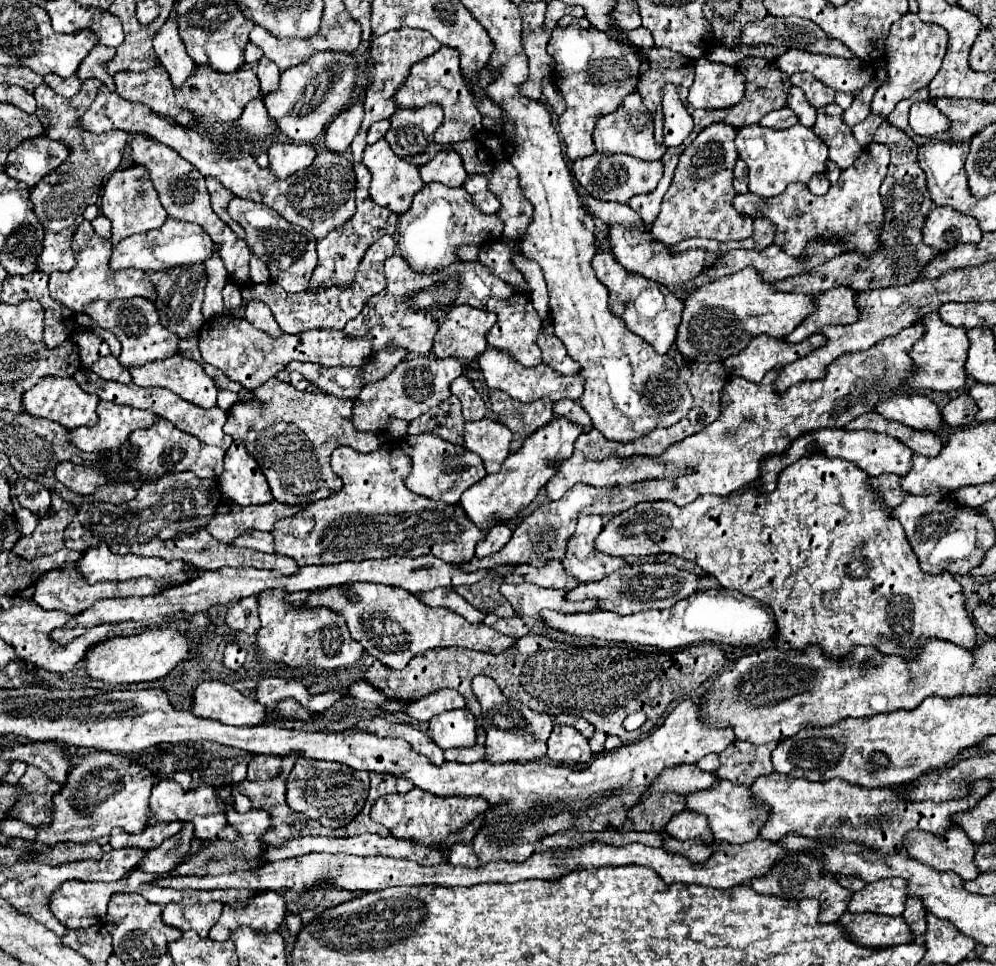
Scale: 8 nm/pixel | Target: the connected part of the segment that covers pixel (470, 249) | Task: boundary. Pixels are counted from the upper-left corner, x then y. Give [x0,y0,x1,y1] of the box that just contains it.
[457,245,479,261]

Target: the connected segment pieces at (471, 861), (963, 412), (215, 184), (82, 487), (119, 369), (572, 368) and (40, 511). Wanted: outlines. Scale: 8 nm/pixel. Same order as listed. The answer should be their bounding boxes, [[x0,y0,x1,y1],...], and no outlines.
[[448,845,477,867],[943,395,977,427],[205,177,235,223],[55,461,111,495],[91,355,131,383],[537,333,581,375],[17,481,51,517]]

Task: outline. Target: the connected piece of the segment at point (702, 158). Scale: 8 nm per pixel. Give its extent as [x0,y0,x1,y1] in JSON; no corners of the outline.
[651,121,753,245]

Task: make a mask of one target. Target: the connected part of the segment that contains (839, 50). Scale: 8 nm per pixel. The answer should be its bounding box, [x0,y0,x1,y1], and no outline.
[741,17,855,59]

